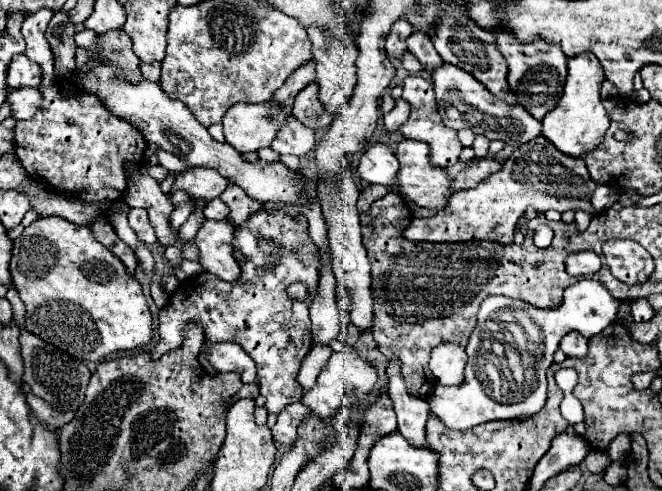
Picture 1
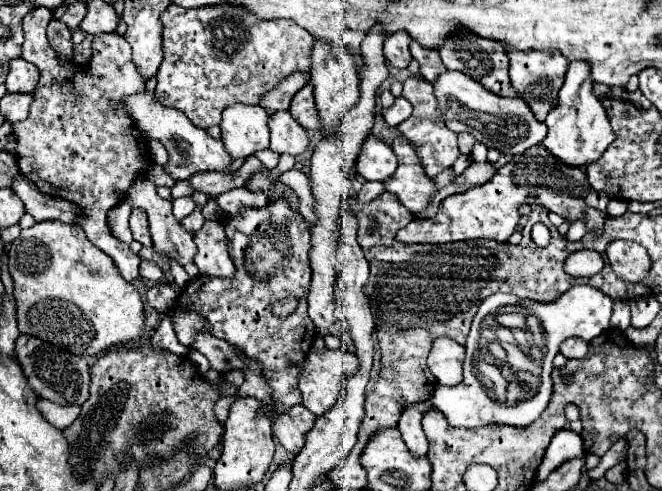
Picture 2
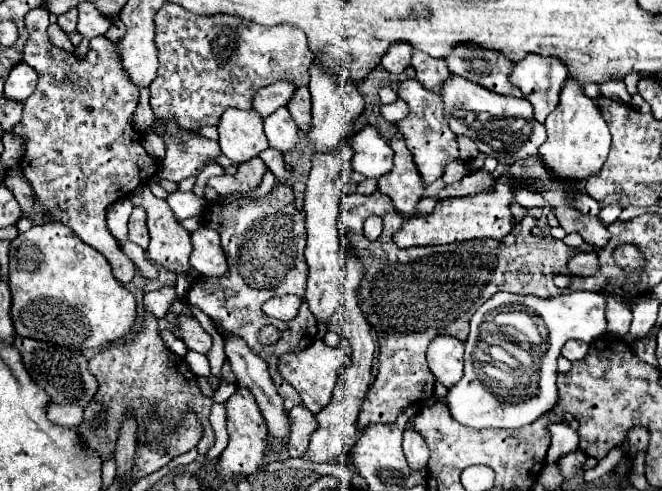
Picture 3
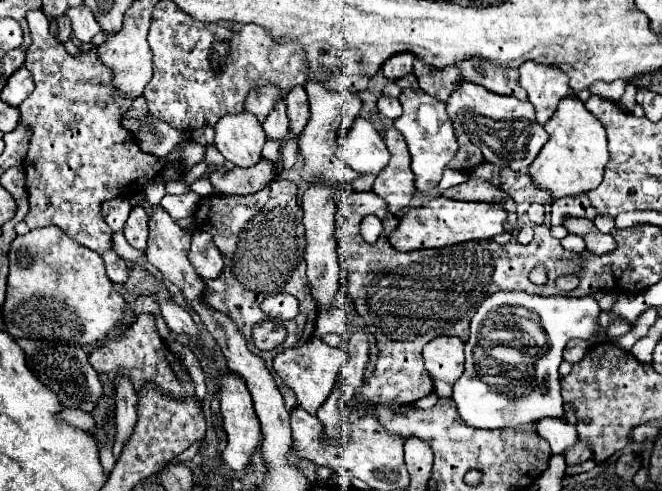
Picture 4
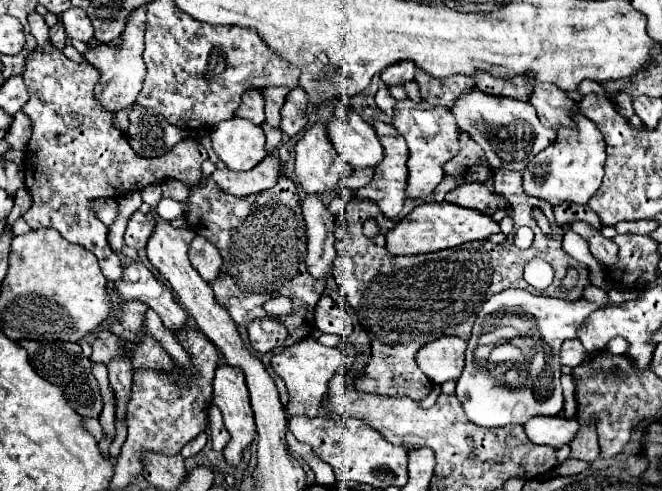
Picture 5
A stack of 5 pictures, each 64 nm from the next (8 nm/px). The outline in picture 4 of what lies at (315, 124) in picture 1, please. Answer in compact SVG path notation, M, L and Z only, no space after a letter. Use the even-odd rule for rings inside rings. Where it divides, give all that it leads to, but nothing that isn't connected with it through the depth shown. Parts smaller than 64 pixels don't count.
M296 86L288 92L286 114L288 114L288 120L290 120L290 132L298 136L304 130L304 126L308 124L308 118L310 118L308 96L306 96L304 86Z

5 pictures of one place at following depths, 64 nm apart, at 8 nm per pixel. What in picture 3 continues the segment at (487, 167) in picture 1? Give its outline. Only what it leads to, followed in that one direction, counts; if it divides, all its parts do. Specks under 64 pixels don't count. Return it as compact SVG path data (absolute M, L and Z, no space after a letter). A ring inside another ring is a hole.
M478 170L478 172L470 172L470 174L466 174L460 182L442 188L442 190L440 190L440 196L442 196L442 198L472 196L472 194L478 194L478 192L490 192L492 186L494 186L494 178L492 178L492 174L486 174L486 172ZM437 196L434 198L429 197L429 198L423 198L422 200L420 200L420 202L416 207L415 215L424 216L430 213L434 209L434 206L436 206L440 198L441 198L440 196Z

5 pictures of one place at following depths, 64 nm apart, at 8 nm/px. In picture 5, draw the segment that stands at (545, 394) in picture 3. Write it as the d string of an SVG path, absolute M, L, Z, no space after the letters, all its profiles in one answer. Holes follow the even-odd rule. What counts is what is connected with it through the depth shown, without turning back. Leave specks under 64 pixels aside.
M504 290L492 296L476 318L472 338L468 340L466 366L456 384L456 396L462 402L468 420L484 428L498 428L506 424L526 424L534 416L558 416L564 404L558 362L560 344L568 338L574 338L580 324L594 310L596 304L586 300L568 302L558 298L544 298L534 296L528 290Z

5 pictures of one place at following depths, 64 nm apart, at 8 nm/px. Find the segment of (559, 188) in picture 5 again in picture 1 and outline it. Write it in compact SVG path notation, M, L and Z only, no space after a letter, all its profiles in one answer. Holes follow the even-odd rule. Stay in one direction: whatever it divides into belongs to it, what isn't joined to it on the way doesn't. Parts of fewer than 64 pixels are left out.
M592 54L576 56L568 60L568 78L564 84L564 92L552 112L544 118L544 138L554 144L556 150L564 152L572 158L582 158L584 154L596 150L604 134L610 128L608 112L602 106L600 100L600 84L604 82L604 76L600 76L600 62Z

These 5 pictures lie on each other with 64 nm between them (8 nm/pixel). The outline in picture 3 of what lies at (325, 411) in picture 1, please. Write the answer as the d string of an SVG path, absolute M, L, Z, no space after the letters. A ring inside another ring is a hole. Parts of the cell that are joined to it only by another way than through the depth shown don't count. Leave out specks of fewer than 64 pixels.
M314 340L302 352L288 352L288 354L284 354L284 356L278 358L280 376L284 376L284 380L288 380L288 384L292 384L296 388L296 392L302 398L302 404L312 414L318 414L320 408L324 408L324 404L328 404L328 400L332 400L332 392L334 392L334 386L336 386L336 378L348 366L350 366L350 356L346 356L338 348L326 346L322 340Z

